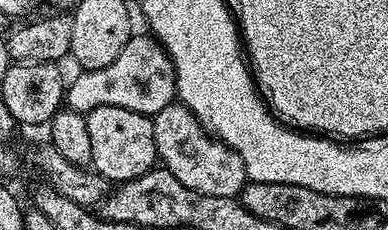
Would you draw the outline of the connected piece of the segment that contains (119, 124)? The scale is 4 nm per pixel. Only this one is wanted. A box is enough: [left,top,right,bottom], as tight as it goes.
[86,105,157,184]

